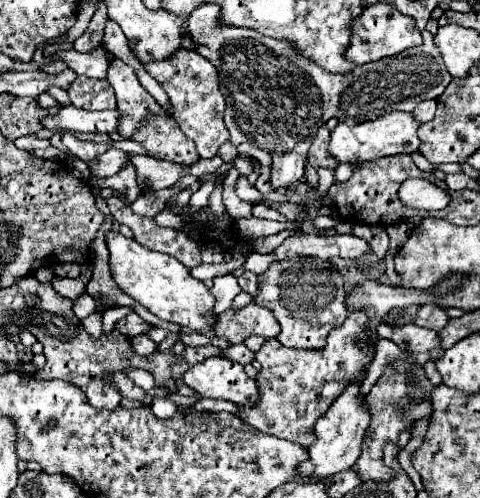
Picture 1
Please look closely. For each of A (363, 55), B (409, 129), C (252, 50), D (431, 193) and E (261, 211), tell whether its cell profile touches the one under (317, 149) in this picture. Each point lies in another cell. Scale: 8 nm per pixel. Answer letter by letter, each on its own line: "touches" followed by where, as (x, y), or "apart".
A: apart
B: touches (328, 152)
C: touches (311, 142)
D: apart
E: apart

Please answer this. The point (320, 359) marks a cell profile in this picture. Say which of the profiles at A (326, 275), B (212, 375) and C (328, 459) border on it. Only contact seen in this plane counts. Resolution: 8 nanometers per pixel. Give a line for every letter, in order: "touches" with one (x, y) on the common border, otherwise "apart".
A: touches (312, 349)
B: touches (259, 397)
C: touches (330, 406)

